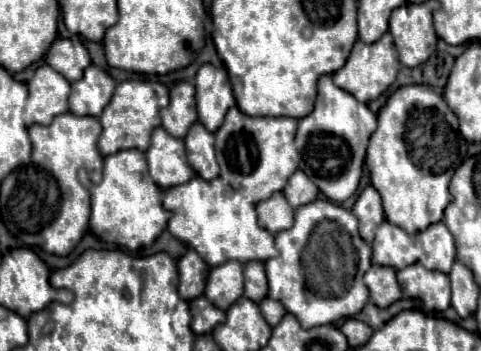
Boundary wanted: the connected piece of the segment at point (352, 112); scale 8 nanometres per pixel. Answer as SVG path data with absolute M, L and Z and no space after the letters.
M330 75L318 79L318 97L314 111L298 121L298 133L294 139L296 149L302 155L300 169L318 185L318 189L332 201L342 203L356 193L362 175L368 137L376 129L376 115L350 97L344 89L338 89Z

